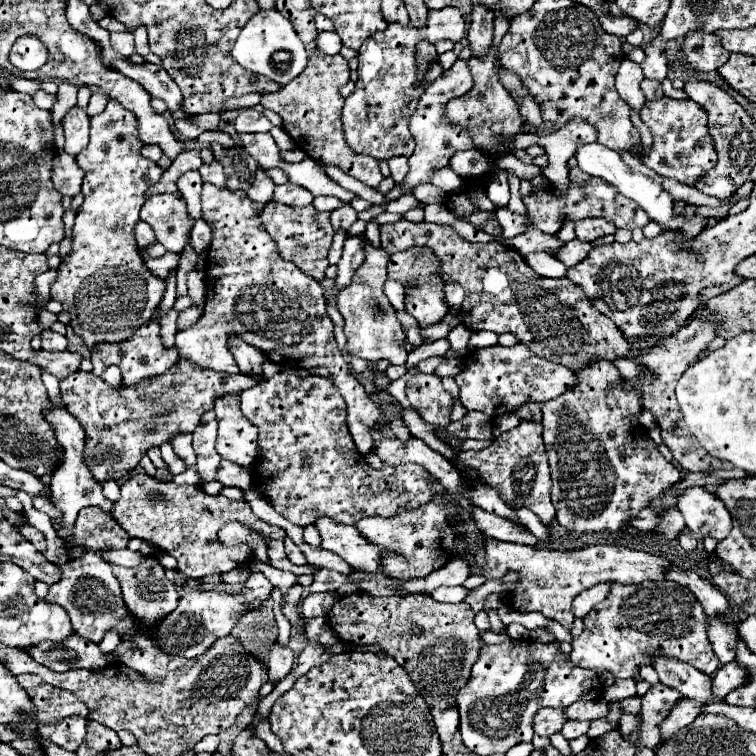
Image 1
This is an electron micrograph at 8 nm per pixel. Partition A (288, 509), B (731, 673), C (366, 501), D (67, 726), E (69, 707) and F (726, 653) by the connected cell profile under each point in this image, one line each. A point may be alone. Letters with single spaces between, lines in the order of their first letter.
A C
B
D
E
F

